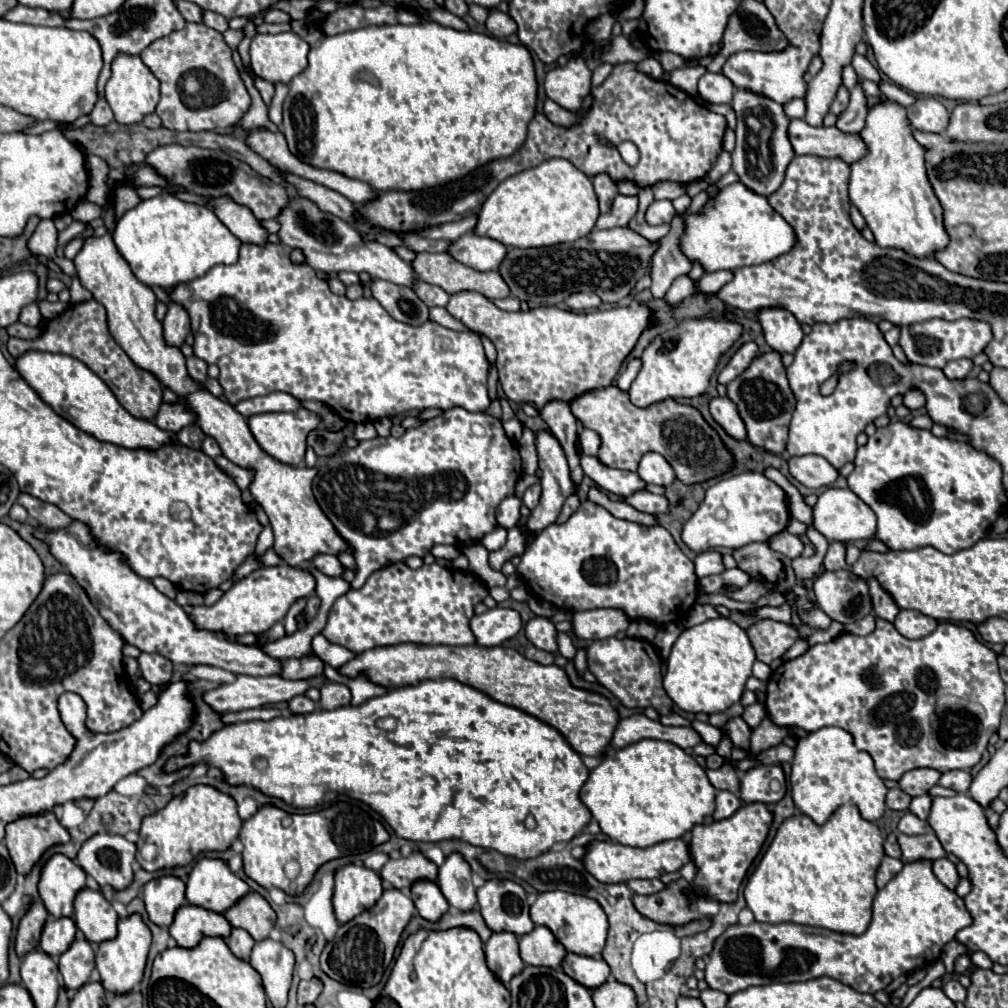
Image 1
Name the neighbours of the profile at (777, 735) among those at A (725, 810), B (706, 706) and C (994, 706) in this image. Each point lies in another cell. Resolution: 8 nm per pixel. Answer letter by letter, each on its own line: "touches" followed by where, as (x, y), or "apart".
A: apart
B: apart
C: touches (776, 723)

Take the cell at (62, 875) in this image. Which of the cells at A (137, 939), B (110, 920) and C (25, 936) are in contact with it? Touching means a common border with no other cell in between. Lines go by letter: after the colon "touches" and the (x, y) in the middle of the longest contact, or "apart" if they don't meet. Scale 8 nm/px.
A: apart
B: touches (73, 900)
C: touches (44, 906)

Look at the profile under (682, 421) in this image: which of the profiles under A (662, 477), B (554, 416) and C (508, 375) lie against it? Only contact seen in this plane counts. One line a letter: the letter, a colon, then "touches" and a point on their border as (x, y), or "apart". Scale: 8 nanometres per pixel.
A: touches (663, 457)
B: touches (572, 413)
C: touches (591, 390)

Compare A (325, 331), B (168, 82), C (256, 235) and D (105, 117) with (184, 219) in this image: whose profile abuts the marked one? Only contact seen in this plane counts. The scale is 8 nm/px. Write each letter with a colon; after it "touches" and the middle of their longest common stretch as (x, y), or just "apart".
A: touches (211, 268)
B: apart
C: touches (227, 226)
D: apart

